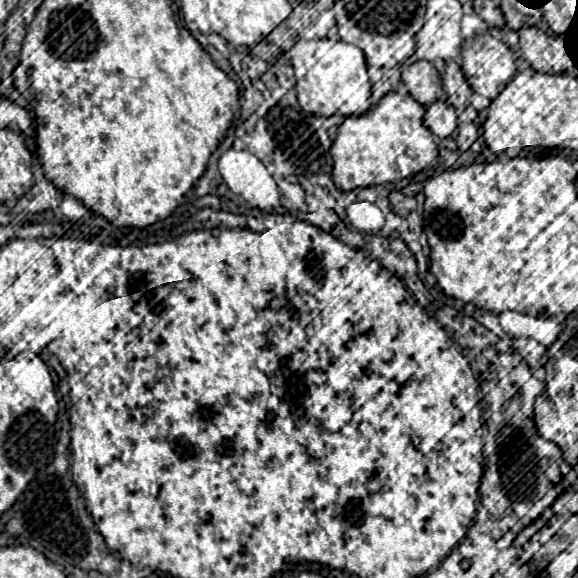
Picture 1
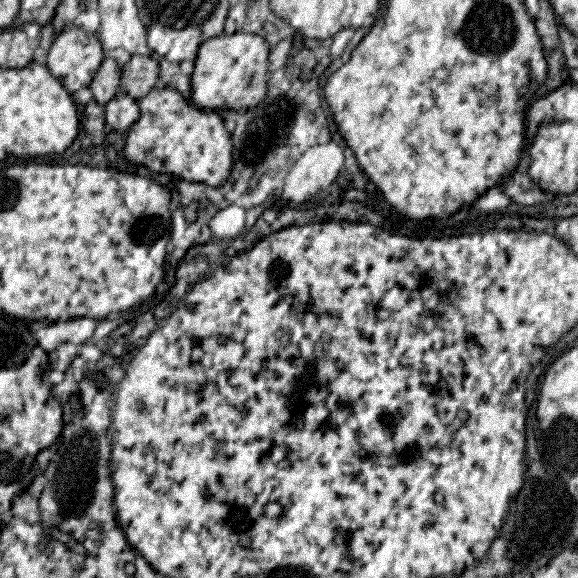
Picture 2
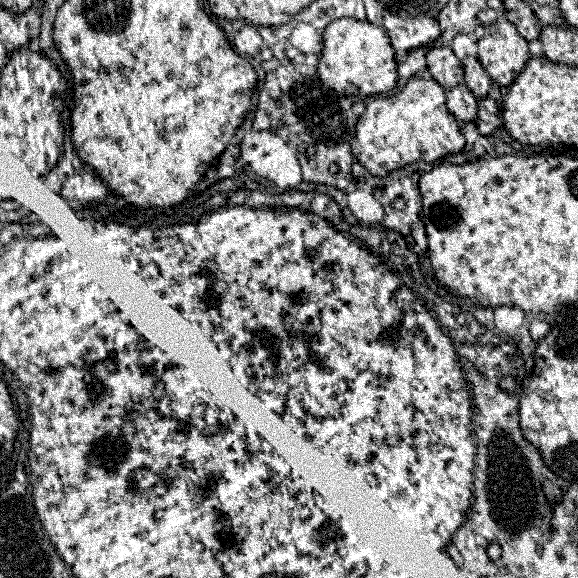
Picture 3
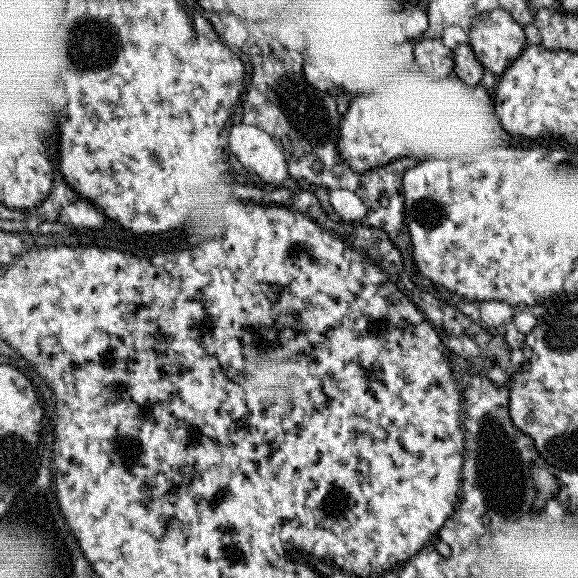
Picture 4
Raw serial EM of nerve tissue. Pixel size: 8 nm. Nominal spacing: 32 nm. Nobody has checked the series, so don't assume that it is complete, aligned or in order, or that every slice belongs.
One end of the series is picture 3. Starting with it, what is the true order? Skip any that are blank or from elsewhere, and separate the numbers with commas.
3, 4, 2, 1

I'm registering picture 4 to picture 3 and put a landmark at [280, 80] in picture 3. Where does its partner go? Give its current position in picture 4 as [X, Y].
[266, 75]

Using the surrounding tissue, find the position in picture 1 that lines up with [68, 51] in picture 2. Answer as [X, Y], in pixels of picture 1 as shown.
[493, 57]

